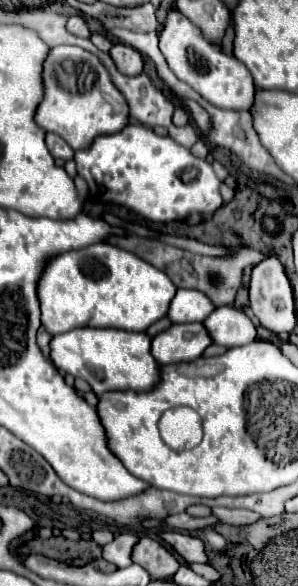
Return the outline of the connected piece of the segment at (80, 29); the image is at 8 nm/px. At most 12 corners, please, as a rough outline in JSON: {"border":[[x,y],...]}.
{"border":[[70,16],[66,30],[74,36],[88,38],[90,30],[80,16]]}

